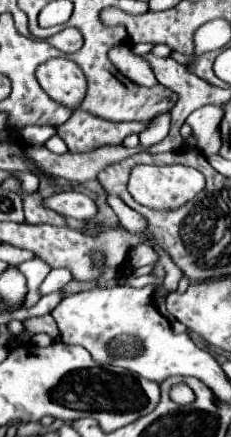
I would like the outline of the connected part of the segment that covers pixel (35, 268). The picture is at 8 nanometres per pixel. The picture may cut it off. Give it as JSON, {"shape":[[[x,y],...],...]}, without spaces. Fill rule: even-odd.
{"shape":[[[29,259],[17,265],[17,269],[27,277],[29,283],[29,295],[25,297],[25,307],[33,307],[41,297],[39,297],[39,285],[41,281],[47,277],[47,273],[51,271],[51,267],[47,263],[43,263],[41,259]]]}

